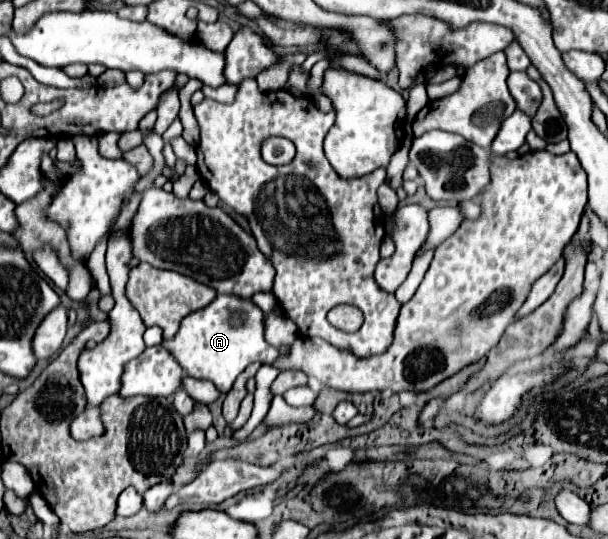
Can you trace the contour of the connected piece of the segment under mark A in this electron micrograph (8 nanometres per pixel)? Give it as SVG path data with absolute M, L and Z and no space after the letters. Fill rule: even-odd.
M219 294L209 306L197 310L183 318L181 328L169 340L163 340L163 346L171 350L177 362L183 366L185 374L199 380L213 382L221 392L229 392L237 376L253 362L273 364L279 360L287 348L275 348L265 340L265 318L267 314L251 300L235 294ZM239 314L239 324L231 324L233 316Z

